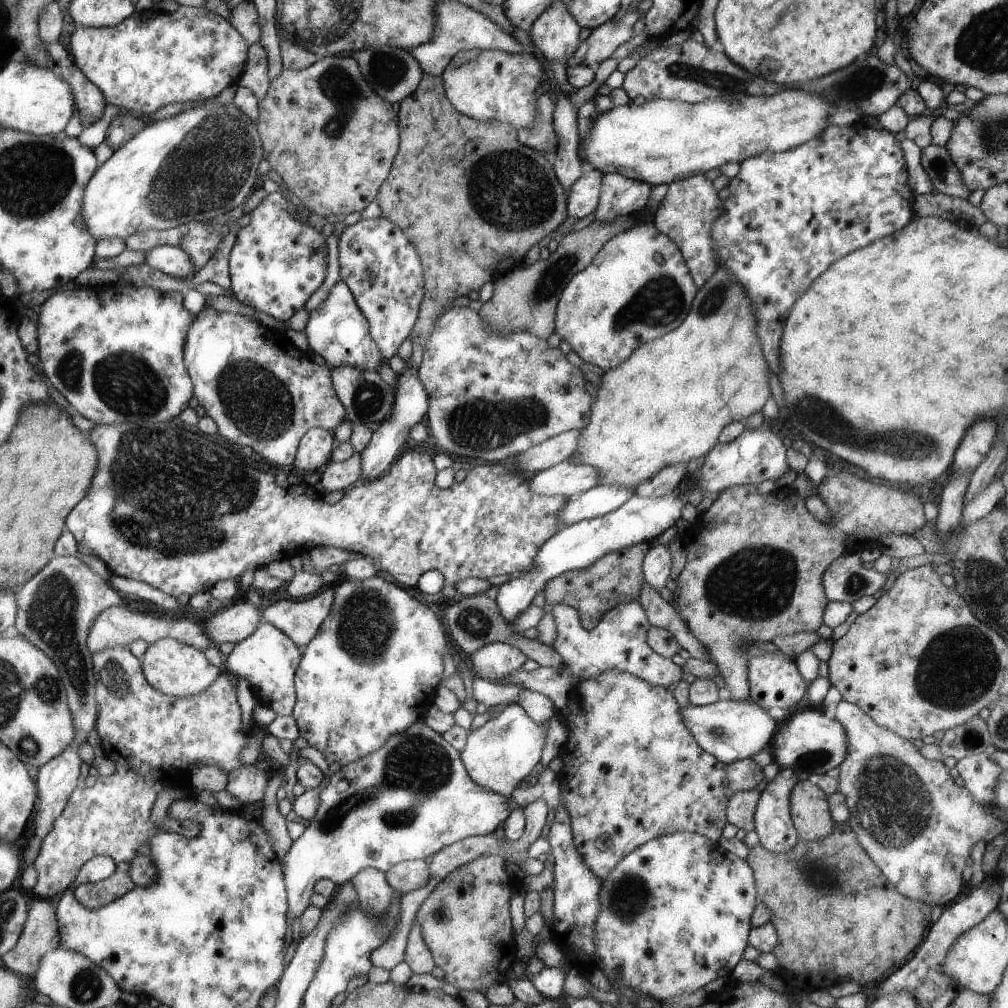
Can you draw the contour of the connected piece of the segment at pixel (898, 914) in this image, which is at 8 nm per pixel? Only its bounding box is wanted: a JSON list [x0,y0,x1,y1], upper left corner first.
[746,823,928,992]

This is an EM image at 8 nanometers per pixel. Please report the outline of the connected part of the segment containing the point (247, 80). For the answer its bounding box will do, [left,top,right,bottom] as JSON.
[236,42,272,100]

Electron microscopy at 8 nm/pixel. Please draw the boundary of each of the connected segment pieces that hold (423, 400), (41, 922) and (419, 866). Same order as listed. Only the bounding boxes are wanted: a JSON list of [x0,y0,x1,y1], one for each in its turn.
[[358,359,429,483],[4,897,62,979],[385,859,430,895]]

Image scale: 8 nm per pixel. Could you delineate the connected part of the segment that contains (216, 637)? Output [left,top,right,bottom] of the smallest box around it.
[203,599,264,645]

